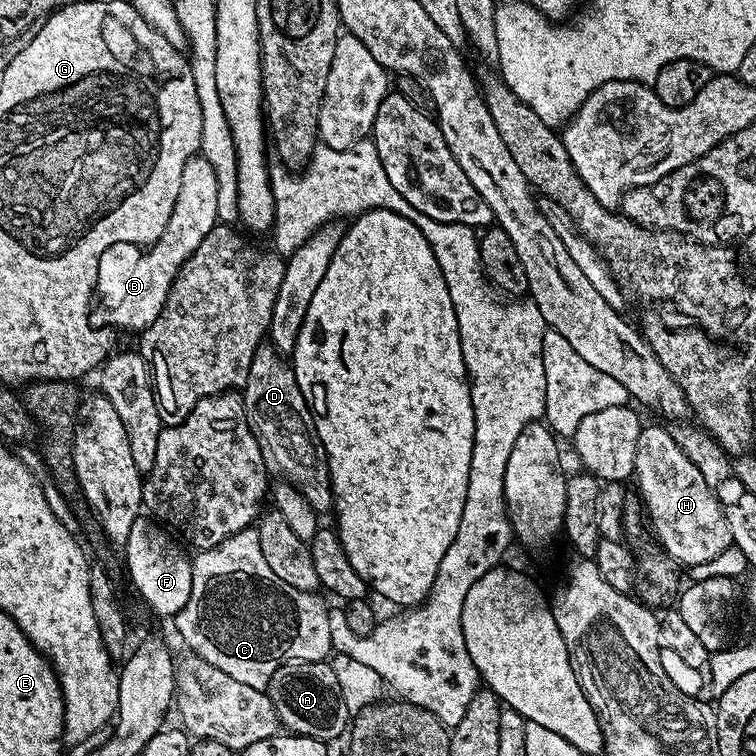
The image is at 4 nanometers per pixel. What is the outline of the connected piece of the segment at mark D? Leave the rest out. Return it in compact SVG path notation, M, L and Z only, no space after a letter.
M264 342L250 362L250 374L242 389L244 413L250 430L264 455L264 463L273 473L289 480L304 495L317 514L331 513L334 508L332 479L328 455L316 433L314 417L298 386L291 363Z

